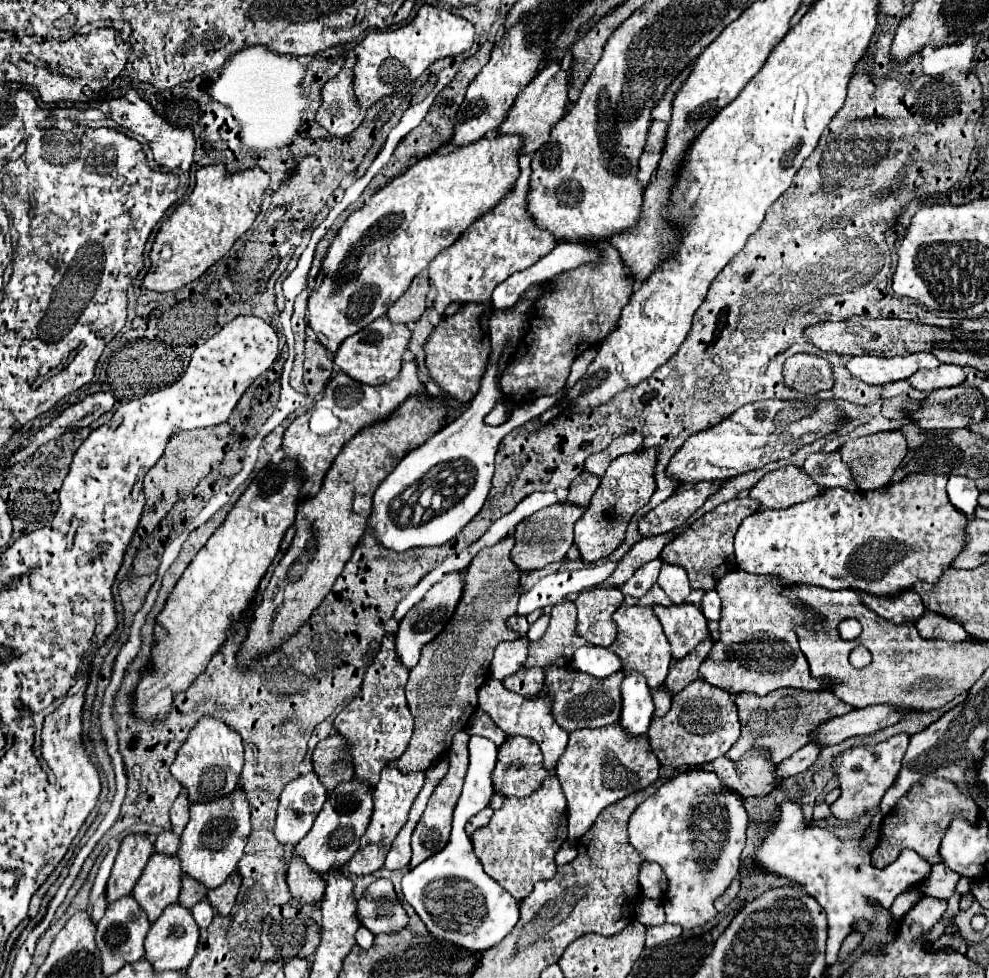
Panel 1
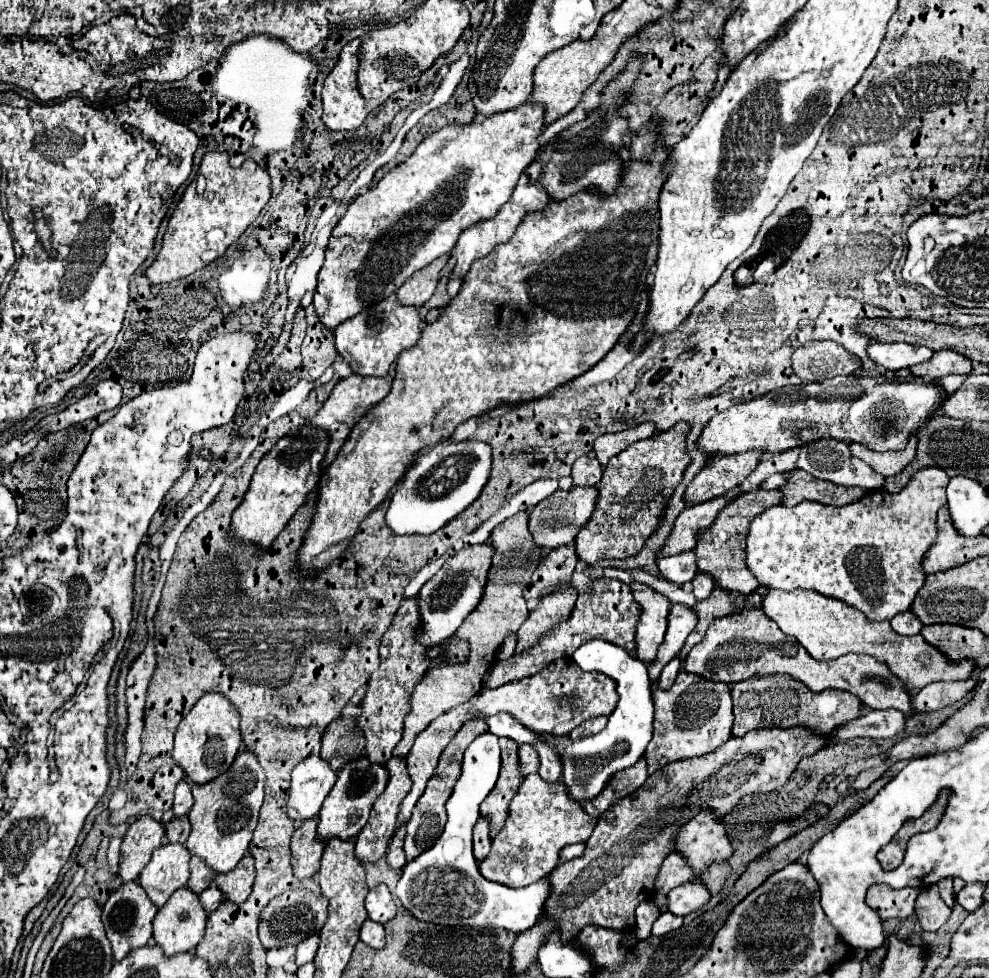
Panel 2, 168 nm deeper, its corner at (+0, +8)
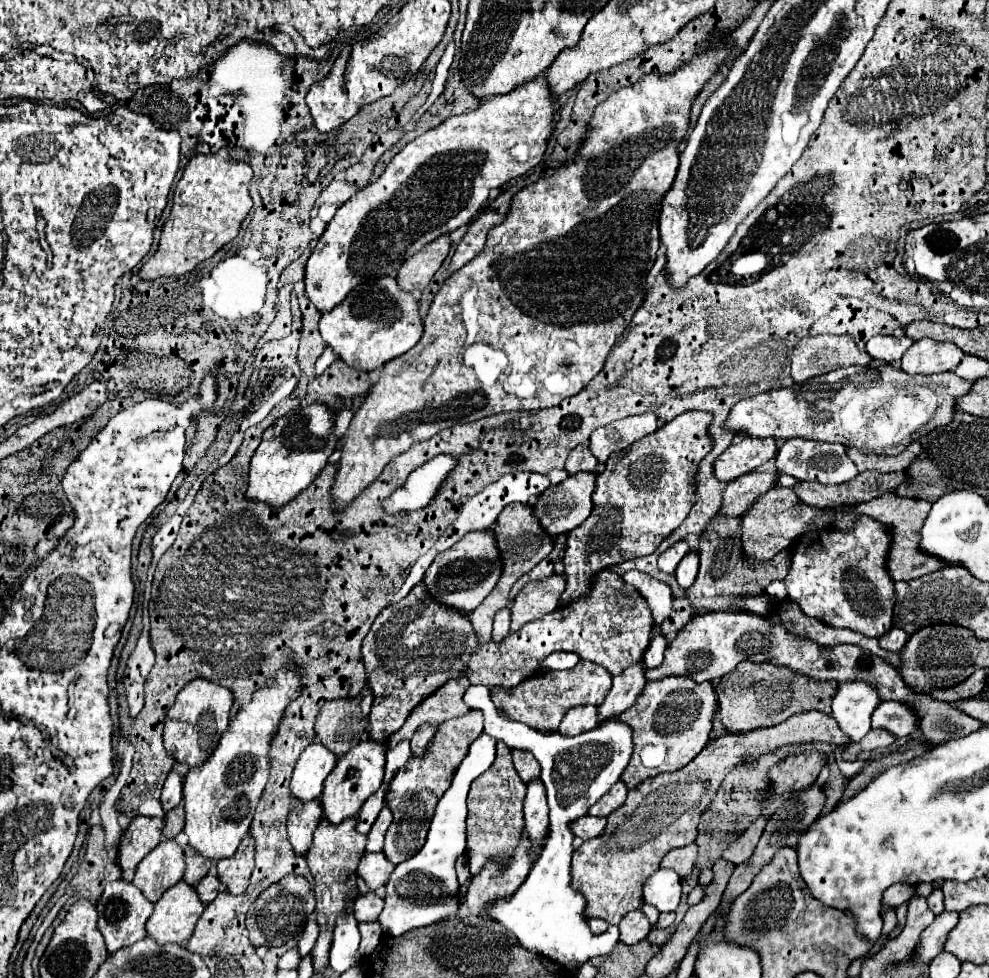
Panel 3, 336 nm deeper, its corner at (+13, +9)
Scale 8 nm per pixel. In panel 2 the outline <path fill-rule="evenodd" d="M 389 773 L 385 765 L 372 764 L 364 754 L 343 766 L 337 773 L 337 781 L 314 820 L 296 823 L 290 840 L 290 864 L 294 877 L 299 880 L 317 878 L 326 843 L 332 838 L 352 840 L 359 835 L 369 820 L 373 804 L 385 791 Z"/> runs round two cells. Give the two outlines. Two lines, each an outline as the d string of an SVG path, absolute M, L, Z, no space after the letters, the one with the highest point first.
M364 754L357 760L345 764L343 769L337 773L337 781L319 809L317 841L328 843L328 840L332 838L352 840L359 835L369 820L373 804L385 791L388 779L389 773L385 765L372 764Z
M318 819L296 823L290 840L290 864L299 880L317 878L326 843L317 841Z

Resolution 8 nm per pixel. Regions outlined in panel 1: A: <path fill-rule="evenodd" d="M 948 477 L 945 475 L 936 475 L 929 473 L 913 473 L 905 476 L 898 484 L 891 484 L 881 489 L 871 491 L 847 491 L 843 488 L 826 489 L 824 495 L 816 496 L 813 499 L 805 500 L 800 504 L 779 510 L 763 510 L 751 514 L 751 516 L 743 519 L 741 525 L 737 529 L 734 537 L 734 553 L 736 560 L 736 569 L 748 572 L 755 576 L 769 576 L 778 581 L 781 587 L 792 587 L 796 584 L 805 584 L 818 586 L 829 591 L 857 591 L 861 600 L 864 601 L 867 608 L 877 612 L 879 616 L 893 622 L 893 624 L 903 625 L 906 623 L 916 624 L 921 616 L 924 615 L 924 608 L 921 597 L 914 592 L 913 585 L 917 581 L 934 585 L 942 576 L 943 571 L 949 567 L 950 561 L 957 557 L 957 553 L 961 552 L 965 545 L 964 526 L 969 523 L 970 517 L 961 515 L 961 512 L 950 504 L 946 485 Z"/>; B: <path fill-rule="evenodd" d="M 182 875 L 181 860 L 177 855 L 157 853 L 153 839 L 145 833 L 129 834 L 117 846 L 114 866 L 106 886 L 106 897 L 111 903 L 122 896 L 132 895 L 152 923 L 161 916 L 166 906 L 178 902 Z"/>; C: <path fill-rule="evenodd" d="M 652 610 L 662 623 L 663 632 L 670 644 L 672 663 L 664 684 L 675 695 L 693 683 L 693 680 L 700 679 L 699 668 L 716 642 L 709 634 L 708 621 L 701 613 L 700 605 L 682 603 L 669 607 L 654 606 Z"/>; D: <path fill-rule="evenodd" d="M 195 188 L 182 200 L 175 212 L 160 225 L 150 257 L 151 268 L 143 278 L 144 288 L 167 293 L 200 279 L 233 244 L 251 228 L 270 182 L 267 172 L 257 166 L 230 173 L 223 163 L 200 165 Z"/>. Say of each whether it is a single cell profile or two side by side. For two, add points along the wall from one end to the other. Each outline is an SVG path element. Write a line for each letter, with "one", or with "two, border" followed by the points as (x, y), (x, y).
A: two, border (911, 589), (901, 591), (895, 597), (872, 595), (860, 590), (857, 591)
B: two, border (155, 851), (148, 858), (132, 887), (132, 894)
C: two, border (708, 632), (694, 648), (679, 659), (672, 661)
D: one

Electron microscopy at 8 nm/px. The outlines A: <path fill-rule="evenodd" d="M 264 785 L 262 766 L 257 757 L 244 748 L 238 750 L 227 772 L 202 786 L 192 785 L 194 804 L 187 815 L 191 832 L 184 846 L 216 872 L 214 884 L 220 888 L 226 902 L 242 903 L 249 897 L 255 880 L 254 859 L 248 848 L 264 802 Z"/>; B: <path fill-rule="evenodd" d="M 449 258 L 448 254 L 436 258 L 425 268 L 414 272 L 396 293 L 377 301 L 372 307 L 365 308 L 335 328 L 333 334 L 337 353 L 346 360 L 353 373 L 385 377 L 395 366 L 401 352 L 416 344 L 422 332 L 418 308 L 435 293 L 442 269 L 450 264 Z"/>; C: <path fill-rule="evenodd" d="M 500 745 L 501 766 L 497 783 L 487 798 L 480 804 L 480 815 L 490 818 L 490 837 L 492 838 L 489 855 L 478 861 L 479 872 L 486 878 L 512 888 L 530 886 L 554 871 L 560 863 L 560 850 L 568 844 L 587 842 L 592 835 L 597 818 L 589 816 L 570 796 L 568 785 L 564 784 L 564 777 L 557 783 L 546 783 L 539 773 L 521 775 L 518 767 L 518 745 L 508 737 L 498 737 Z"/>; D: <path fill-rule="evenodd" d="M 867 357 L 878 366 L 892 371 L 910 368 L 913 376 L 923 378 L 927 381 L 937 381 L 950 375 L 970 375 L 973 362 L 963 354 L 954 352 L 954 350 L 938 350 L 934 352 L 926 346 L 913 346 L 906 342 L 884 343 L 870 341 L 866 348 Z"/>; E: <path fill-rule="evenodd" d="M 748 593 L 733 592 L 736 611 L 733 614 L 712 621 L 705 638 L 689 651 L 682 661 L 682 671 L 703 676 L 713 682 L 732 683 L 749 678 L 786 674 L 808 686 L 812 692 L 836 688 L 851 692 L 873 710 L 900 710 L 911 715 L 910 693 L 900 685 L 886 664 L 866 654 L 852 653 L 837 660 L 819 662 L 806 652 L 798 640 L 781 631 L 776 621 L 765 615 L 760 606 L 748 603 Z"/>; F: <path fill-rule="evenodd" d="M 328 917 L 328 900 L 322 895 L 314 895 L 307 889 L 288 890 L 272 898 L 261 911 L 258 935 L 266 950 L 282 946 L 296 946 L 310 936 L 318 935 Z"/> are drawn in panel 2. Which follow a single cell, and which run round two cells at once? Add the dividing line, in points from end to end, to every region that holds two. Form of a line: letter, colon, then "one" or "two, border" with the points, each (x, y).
A: two, border (247, 853), (230, 871), (216, 873)
B: two, border (396, 293), (395, 297), (401, 304), (417, 309)
C: two, border (525, 776), (508, 803), (508, 812), (503, 825), (492, 839)
D: two, border (934, 352), (929, 359), (915, 364), (910, 369)
E: one
F: one

